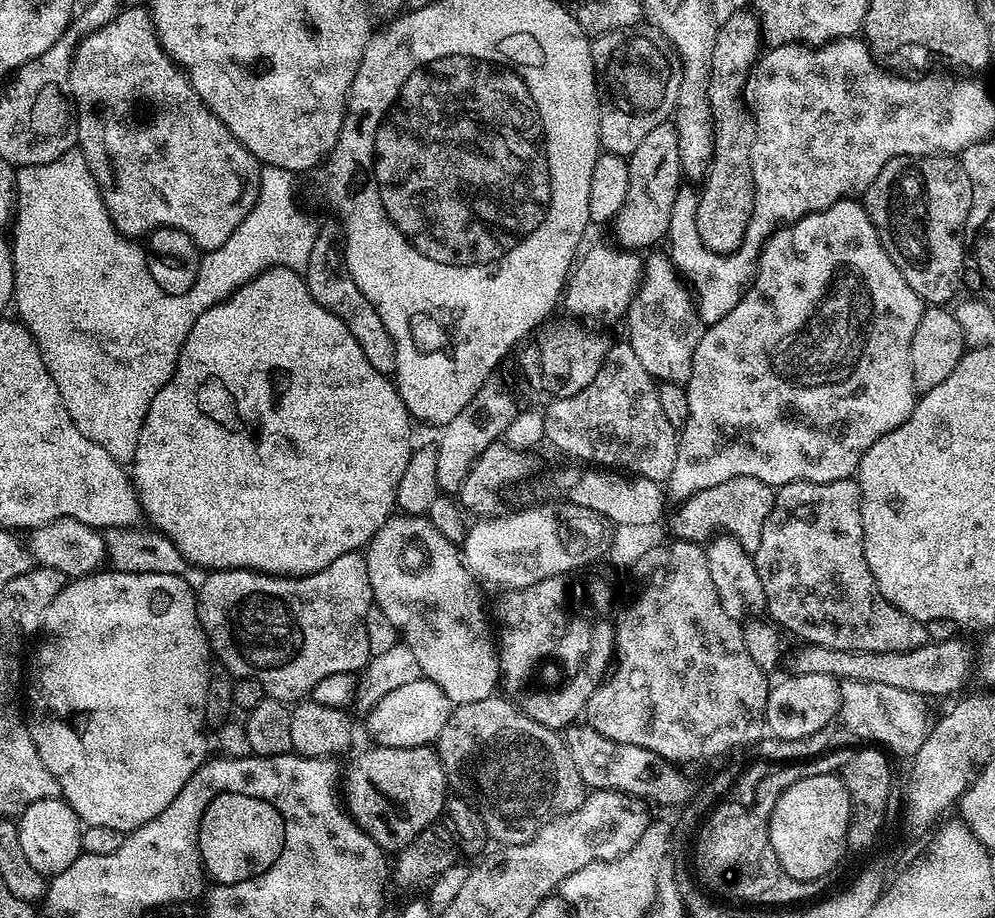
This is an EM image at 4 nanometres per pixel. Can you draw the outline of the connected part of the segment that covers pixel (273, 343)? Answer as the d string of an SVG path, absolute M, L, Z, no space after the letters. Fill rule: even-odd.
M272 268L271 271L264 273L261 277L256 277L251 284L247 284L240 289L235 296L229 297L220 305L216 305L210 311L204 313L195 327L194 341L185 351L183 360L180 362L177 374L173 377L171 383L167 384L164 389L154 398L150 406L148 416L144 419L144 425L138 438L136 447L136 459L130 468L130 479L136 489L136 497L140 499L140 510L146 516L150 516L159 526L159 531L176 545L176 548L184 556L189 565L204 568L203 570L227 570L230 568L247 568L250 572L259 572L277 578L299 578L309 576L334 562L336 558L342 558L344 554L359 552L371 542L376 536L377 530L384 524L387 524L397 507L396 495L399 490L399 483L402 482L402 476L406 471L407 463L410 462L411 454L414 449L412 443L412 427L414 421L408 414L408 408L402 402L400 389L389 377L384 376L362 354L362 346L354 338L354 334L348 329L347 323L337 313L328 312L314 298L308 289L308 281L299 271L290 268Z

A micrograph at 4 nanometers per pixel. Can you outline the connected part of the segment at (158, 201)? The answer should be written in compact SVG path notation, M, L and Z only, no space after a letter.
M121 7L110 23L81 40L76 48L74 63L71 67L73 68L70 68L70 75L67 77L67 87L70 89L70 96L74 101L74 111L77 115L78 148L79 151L83 152L94 178L96 180L97 178L106 178L108 168L124 168L124 166L120 166L124 160L128 160L128 166L126 166L128 170L138 168L138 162L142 162L140 168L148 172L148 225L153 230L157 228L177 228L183 232L191 232L197 237L212 236L213 241L211 243L213 245L224 244L226 238L230 238L230 234L234 234L234 230L238 230L242 220L250 214L250 210L260 198L260 169L262 165L255 156L250 154L250 150L246 150L246 146L242 146L242 142L238 142L238 138L234 138L232 131L204 104L198 93L192 89L192 84L187 75L177 68L172 59L164 53L164 49L160 47L157 41L156 30L152 26L152 17L147 7Z

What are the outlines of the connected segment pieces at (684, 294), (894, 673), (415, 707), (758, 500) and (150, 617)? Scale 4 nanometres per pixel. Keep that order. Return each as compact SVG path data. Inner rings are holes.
M653 251L651 253L653 256L649 260L645 259L642 264L642 283L639 285L638 295L634 300L636 316L632 317L628 324L629 337L627 336L627 339L631 343L638 362L642 362L645 371L653 380L684 386L692 376L692 355L700 341L702 321L697 301L686 287L685 281L678 275L671 259L663 251L662 253L655 252Z
M940 640L937 644L932 643L926 642L921 648L909 652L847 652L807 643L806 650L795 658L793 671L795 674L830 674L842 682L847 679L886 682L888 686L898 686L899 689L931 698L954 691L963 682L968 672L968 664L970 662L971 665L974 656L960 640Z
M421 678L406 686L398 686L398 690L390 690L386 698L367 709L368 732L376 739L373 741L382 748L422 748L431 745L442 734L442 726L446 726L449 711L450 702L444 691L434 682Z
M728 484L728 488L714 486L710 490L702 490L683 501L677 507L680 509L672 516L671 535L682 540L704 542L717 530L725 530L739 539L746 549L755 550L760 545L760 535L771 510L768 504L764 504L764 500L774 503L776 492L771 496L764 496L764 492L760 492L760 496L748 496L748 504L732 504L732 496L728 496L728 492L732 492L732 484Z
M97 570L88 576L77 576L69 579L64 585L64 589L56 595L54 602L50 602L50 606L44 611L43 631L48 631L48 641L44 644L44 649L40 652L40 704L44 707L44 712L40 712L33 718L32 724L27 725L28 732L32 735L32 741L36 747L38 758L42 762L42 766L46 766L46 770L50 770L53 778L60 783L60 790L63 799L74 811L76 817L85 825L93 824L94 826L114 826L114 830L125 834L133 832L138 826L142 826L146 822L150 822L150 818L158 818L158 814L162 814L162 810L166 810L166 806L170 806L170 802L174 802L174 798L178 798L178 794L182 790L182 786L186 786L186 782L196 772L200 771L200 767L206 763L206 757L209 755L208 744L210 748L210 740L204 737L204 728L206 729L206 721L204 711L206 710L206 698L208 697L208 682L210 679L210 671L208 672L208 644L210 648L210 640L206 635L206 629L200 622L200 616L196 613L196 597L194 588L187 584L183 575L162 574L162 573L146 573L146 572L122 572L119 570Z

